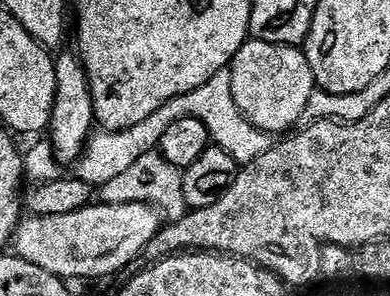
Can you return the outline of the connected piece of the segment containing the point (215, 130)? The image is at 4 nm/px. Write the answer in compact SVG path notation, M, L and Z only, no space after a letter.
M226 69L217 72L217 76L213 76L213 80L209 80L201 88L185 96L177 96L177 100L169 100L157 112L153 112L149 120L141 120L141 124L133 128L92 133L91 141L87 143L85 150L88 155L99 154L98 185L109 184L109 180L121 176L121 172L126 172L136 160L141 160L141 156L152 153L158 147L161 136L165 136L169 124L173 124L173 120L185 120L186 118L199 118L201 124L209 128L212 143L225 152L229 152L229 156L233 156L233 160L237 160L240 164L257 160L257 156L265 156L265 152L269 152L273 144L272 135L249 124L241 108L237 108L237 100L233 100L231 71Z

